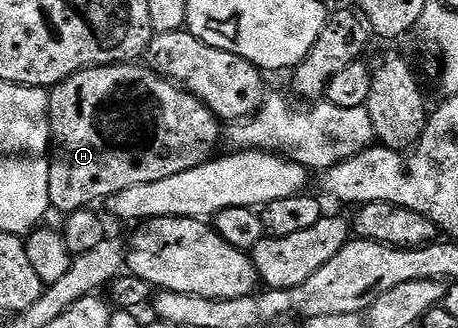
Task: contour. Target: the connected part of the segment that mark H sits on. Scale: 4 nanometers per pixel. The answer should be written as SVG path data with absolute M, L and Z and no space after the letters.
M145 63L93 65L53 86L49 95L52 148L48 195L51 208L59 214L89 208L94 201L104 201L136 183L156 183L180 175L180 171L192 171L192 167L200 167L215 156L220 122L214 112Z

